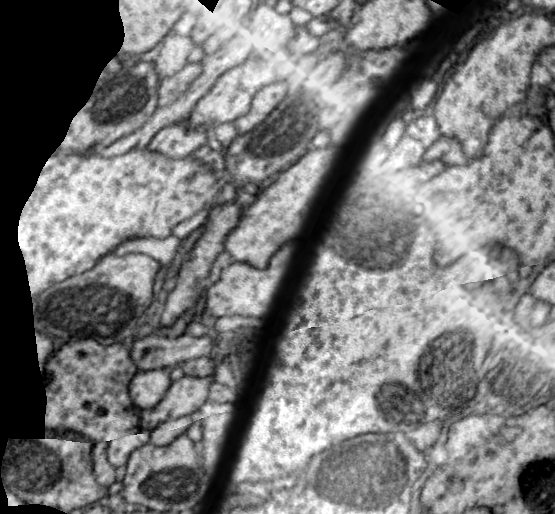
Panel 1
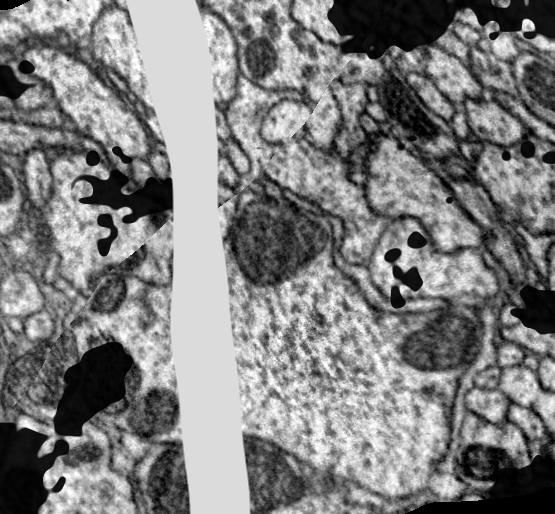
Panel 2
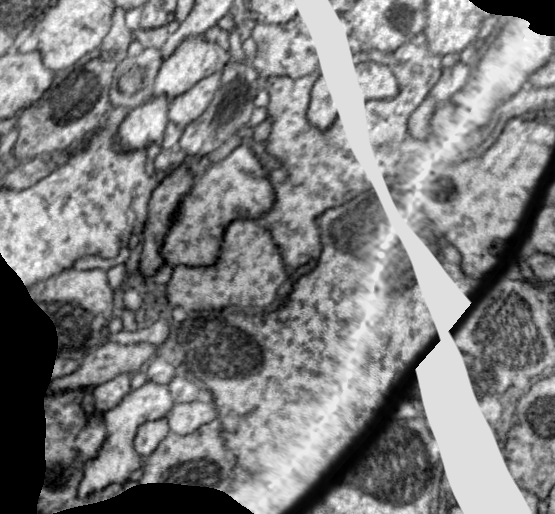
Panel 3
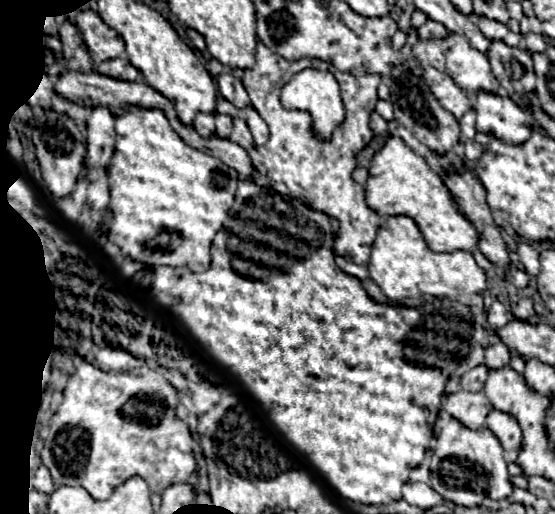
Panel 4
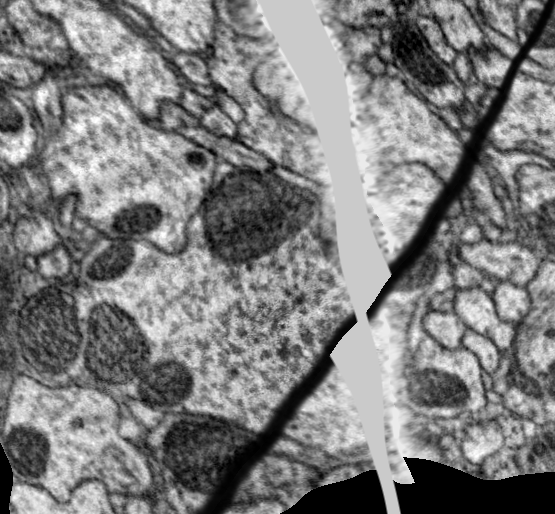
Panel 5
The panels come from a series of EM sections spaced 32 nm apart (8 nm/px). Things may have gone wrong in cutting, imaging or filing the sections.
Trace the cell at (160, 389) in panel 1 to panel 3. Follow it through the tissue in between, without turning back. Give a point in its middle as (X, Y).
(109, 395)

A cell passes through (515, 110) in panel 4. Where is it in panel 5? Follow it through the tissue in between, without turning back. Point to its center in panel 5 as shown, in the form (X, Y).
(496, 70)

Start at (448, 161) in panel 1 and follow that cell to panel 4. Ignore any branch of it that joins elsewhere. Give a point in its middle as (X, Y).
(204, 125)

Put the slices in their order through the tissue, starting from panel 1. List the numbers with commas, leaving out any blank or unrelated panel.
1, 5, 2, 4, 3

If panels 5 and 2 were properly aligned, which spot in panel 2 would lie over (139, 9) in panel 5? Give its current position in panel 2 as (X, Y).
(115, 73)

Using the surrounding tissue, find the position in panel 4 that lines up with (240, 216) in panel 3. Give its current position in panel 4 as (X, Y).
(400, 209)

